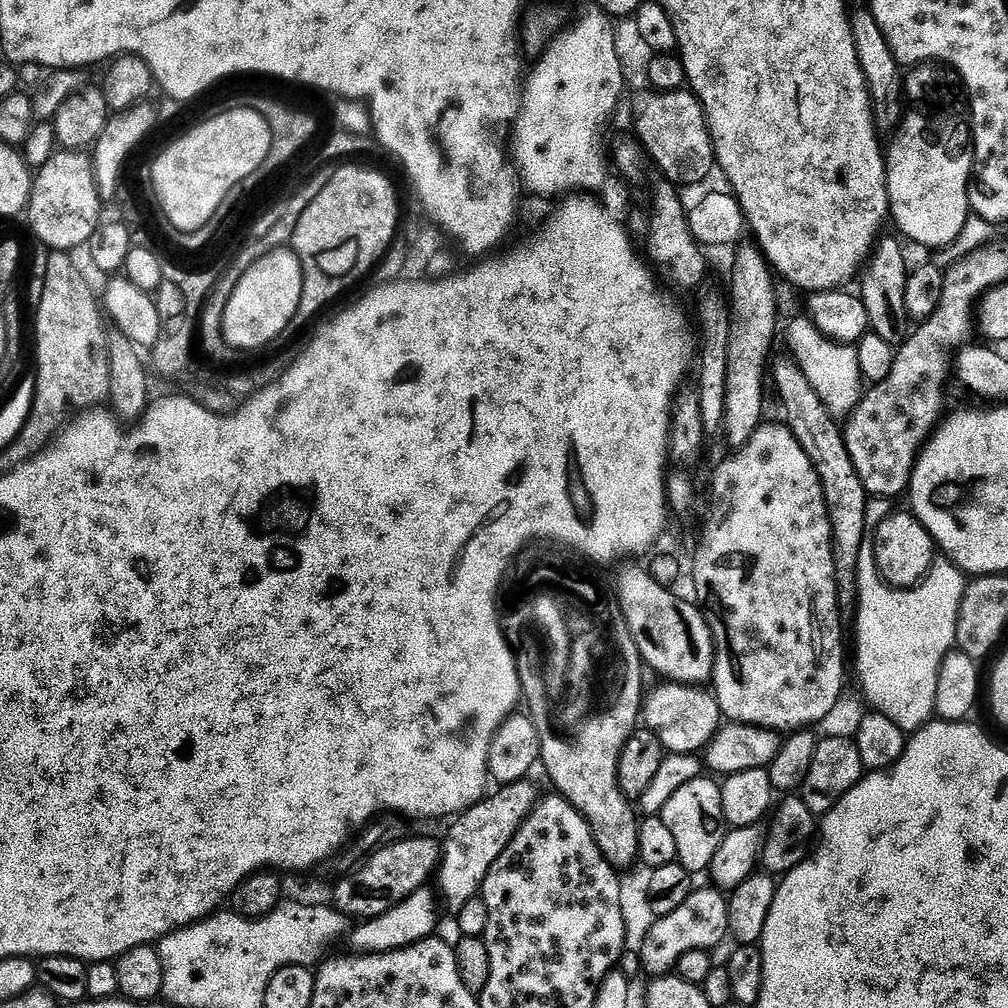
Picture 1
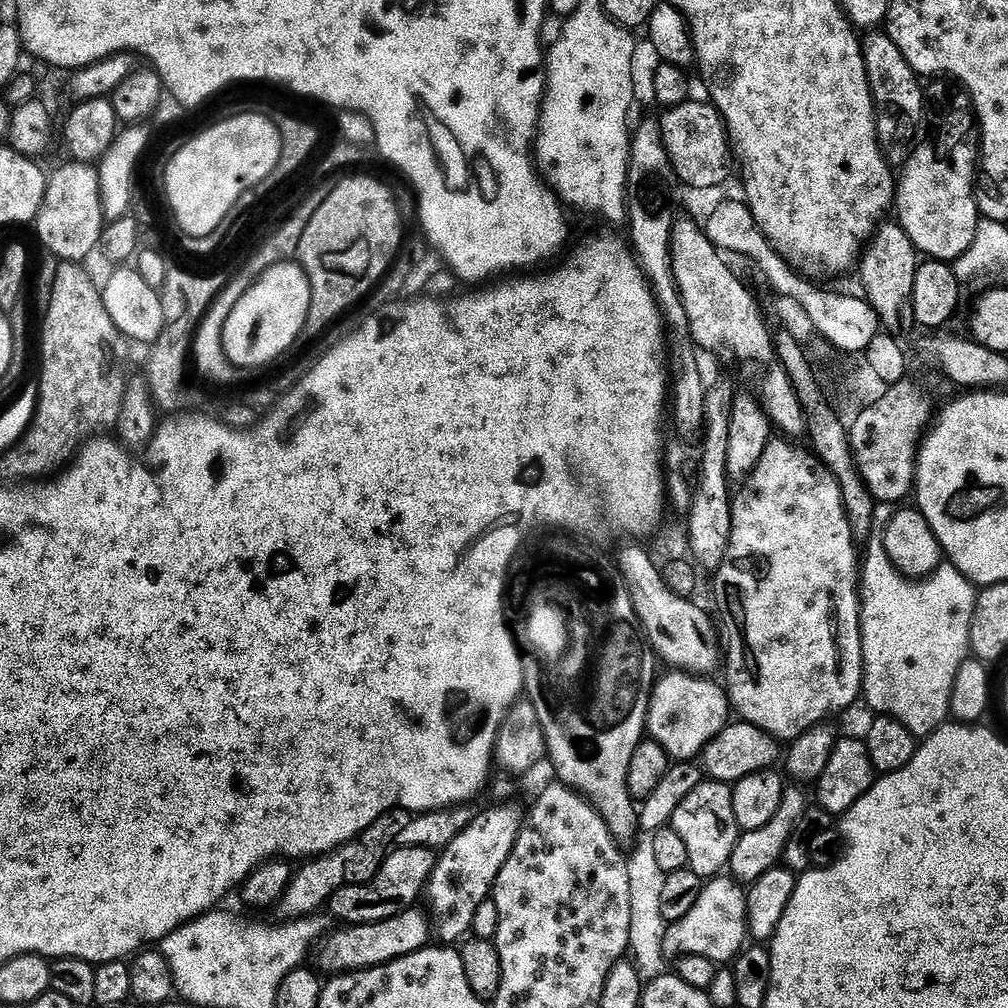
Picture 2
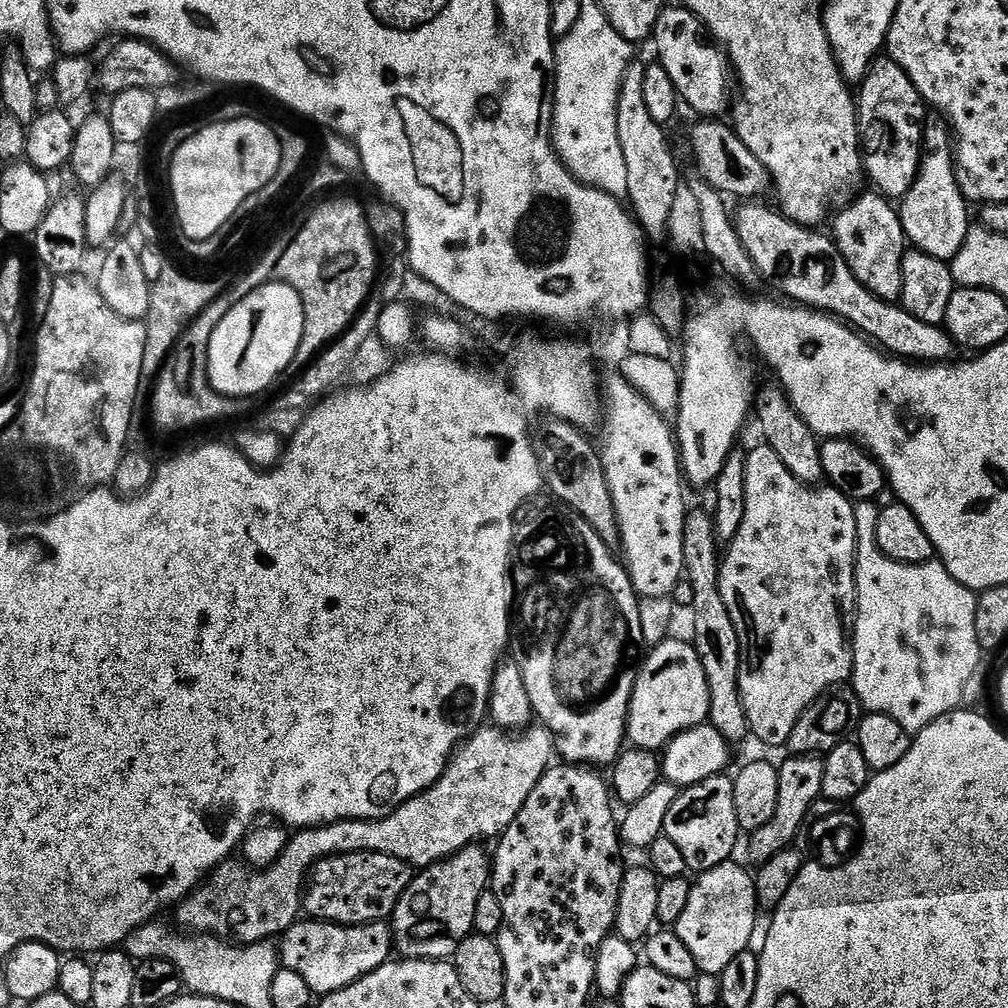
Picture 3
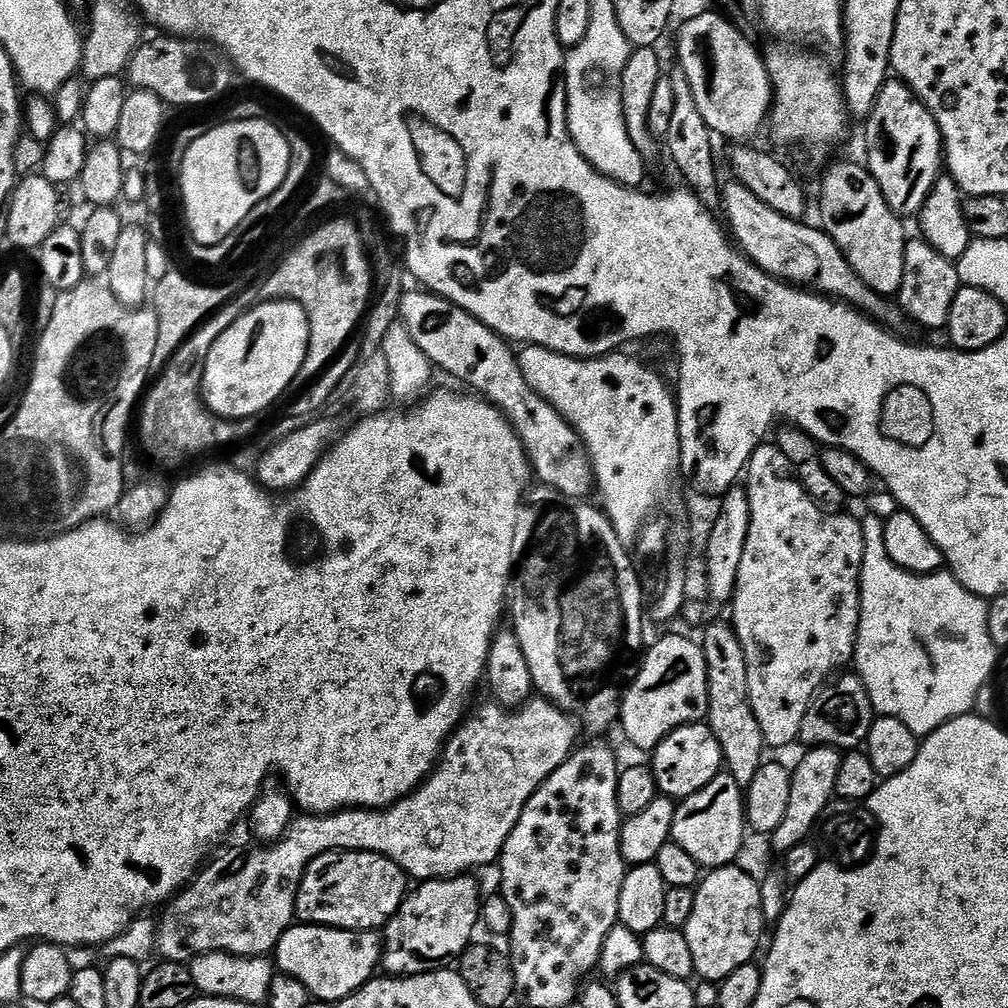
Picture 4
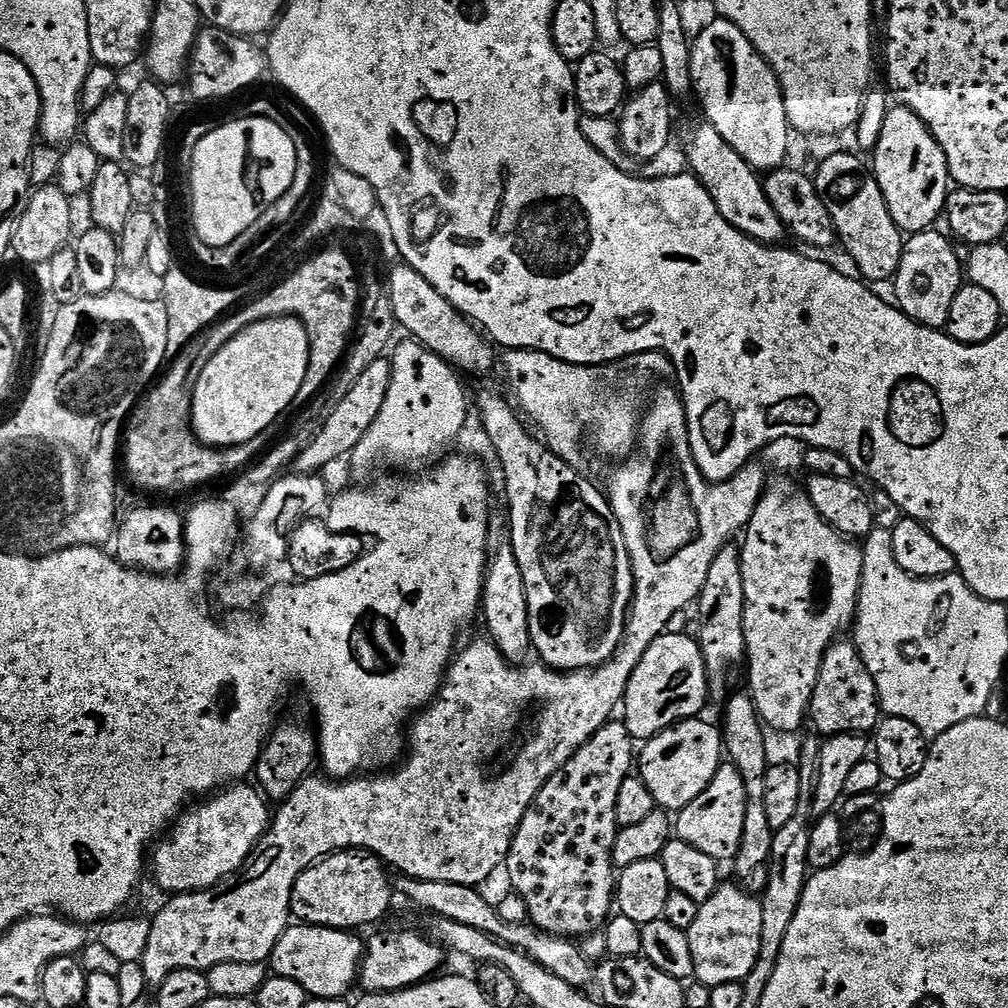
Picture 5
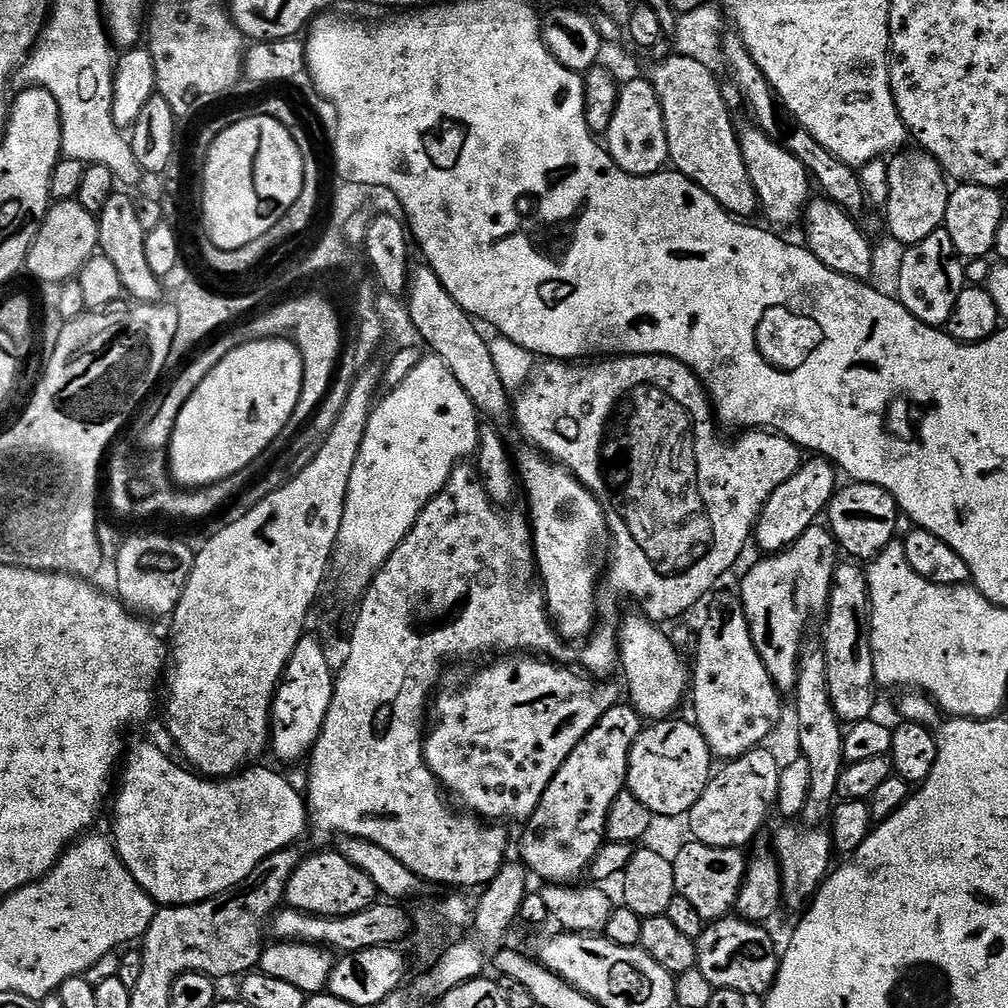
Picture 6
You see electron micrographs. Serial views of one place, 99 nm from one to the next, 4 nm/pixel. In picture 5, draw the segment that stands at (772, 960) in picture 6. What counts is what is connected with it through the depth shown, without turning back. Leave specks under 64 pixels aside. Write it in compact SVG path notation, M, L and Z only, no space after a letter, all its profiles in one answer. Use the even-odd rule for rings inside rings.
M721 883L713 896L701 904L698 918L694 918L694 926L688 931L690 954L694 954L695 979L710 989L726 982L743 982L754 970L762 950L760 900L753 893L732 884Z

